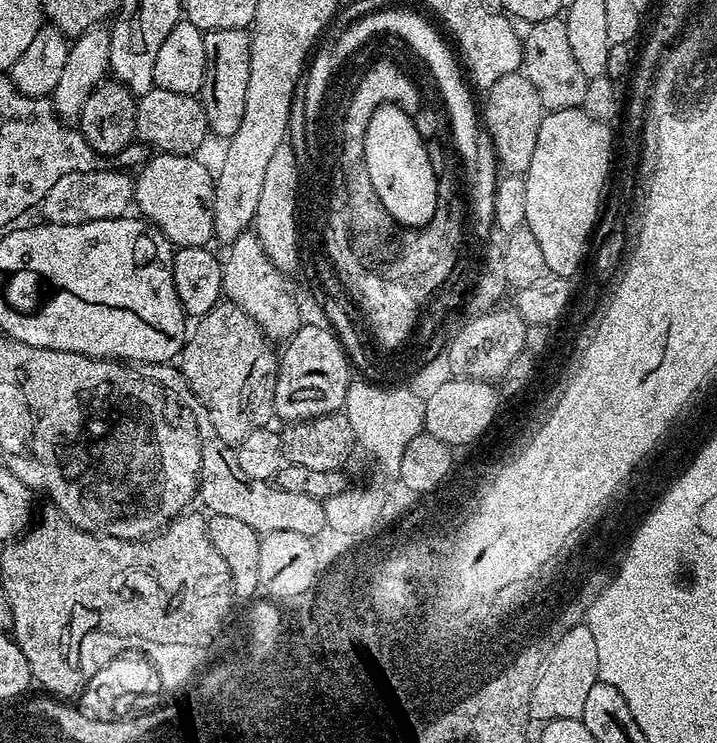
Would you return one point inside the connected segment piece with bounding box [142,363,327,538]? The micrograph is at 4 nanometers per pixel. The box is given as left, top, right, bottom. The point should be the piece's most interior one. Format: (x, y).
(225, 489)

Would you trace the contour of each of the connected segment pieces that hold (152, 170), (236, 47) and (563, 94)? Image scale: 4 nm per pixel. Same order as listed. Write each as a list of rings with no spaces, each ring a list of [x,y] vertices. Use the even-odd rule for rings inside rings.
[[[156,154],[149,159],[148,163],[144,165],[143,168],[139,169],[138,175],[134,180],[134,204],[138,209],[140,207],[139,215],[143,219],[147,220],[148,223],[154,225],[160,231],[160,233],[169,240],[173,246],[179,246],[185,248],[186,246],[198,246],[203,248],[205,246],[211,245],[213,243],[213,231],[212,231],[212,207],[214,206],[214,194],[215,186],[213,184],[214,176],[213,173],[208,173],[208,168],[200,160],[195,160],[197,157],[195,155],[189,154],[186,156],[174,156],[171,154]]]
[[[245,29],[214,30],[204,33],[206,46],[206,74],[204,87],[198,93],[198,99],[204,106],[208,126],[213,137],[232,137],[238,130],[246,106],[247,79],[250,78],[251,42]]]
[[[564,16],[542,18],[542,22],[527,25],[522,36],[524,59],[522,74],[538,90],[538,98],[548,112],[557,112],[567,108],[579,108],[582,98],[586,98],[586,86],[589,77],[582,74],[578,61],[570,51],[570,38],[566,38]]]

